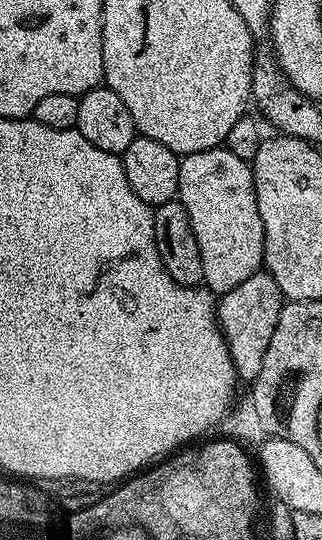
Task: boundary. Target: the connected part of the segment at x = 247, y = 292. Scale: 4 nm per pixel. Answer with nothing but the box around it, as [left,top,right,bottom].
[217,271,282,382]

